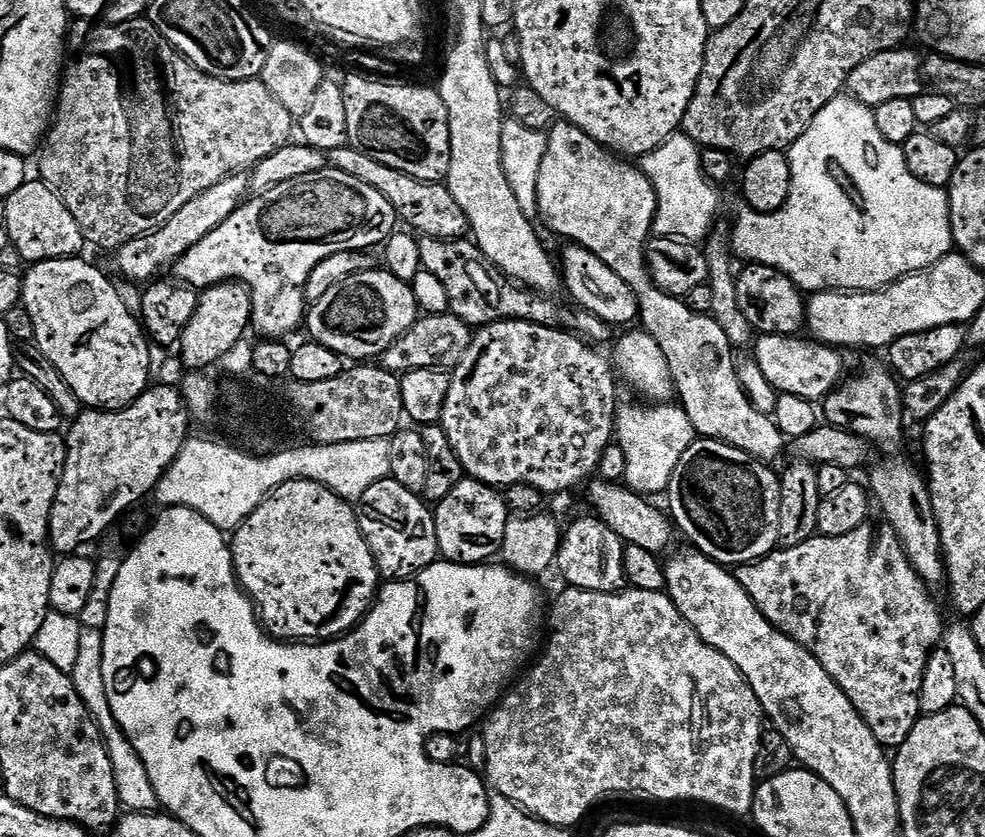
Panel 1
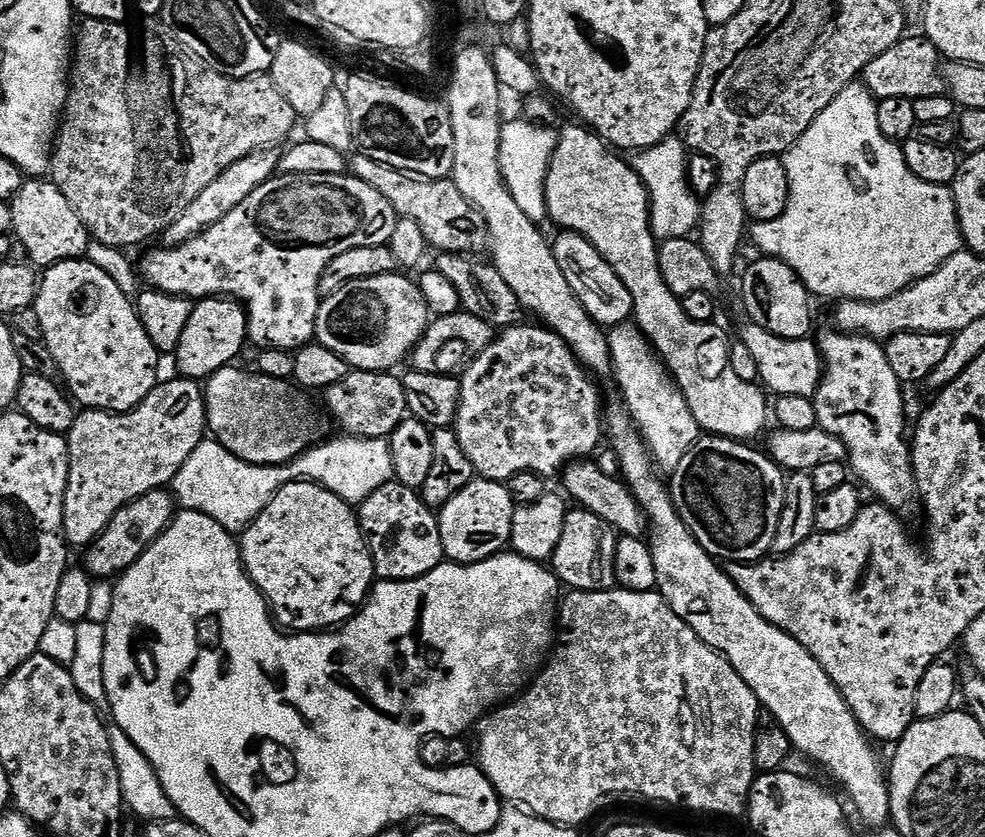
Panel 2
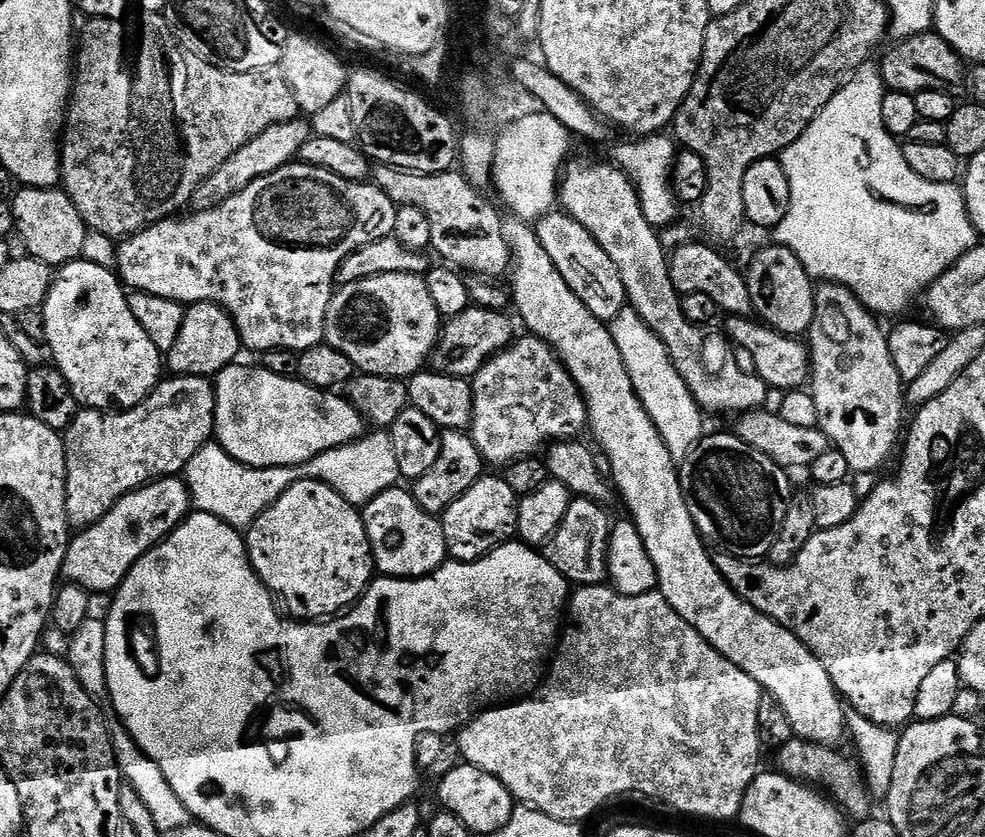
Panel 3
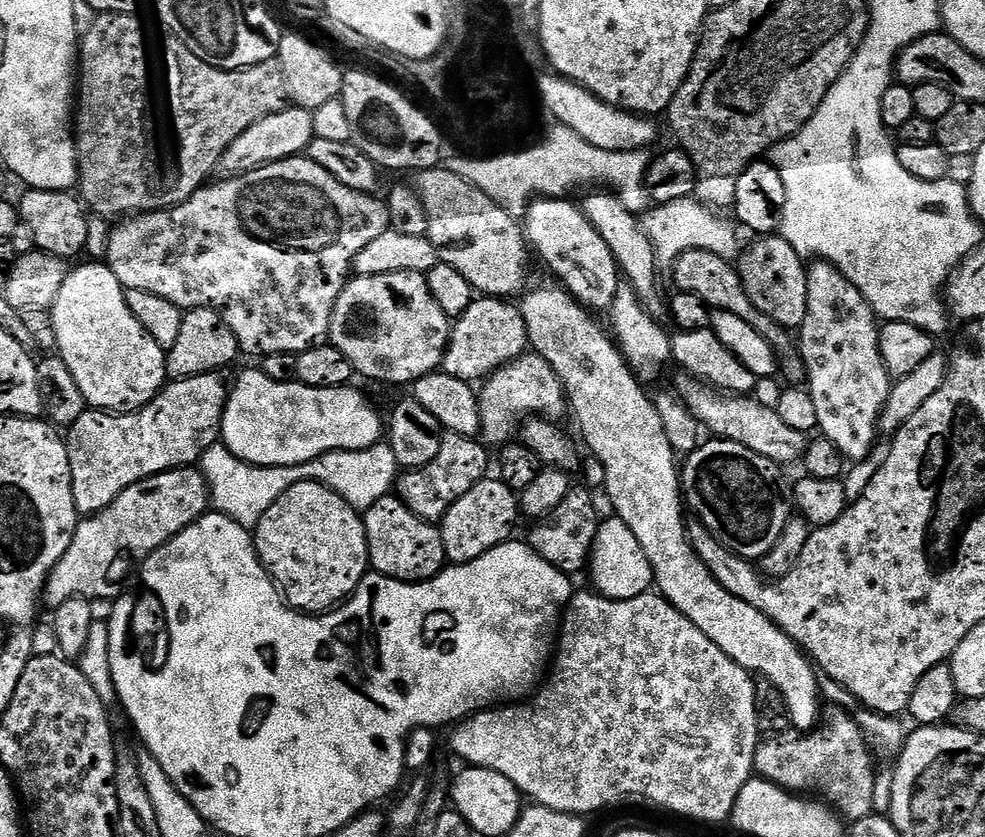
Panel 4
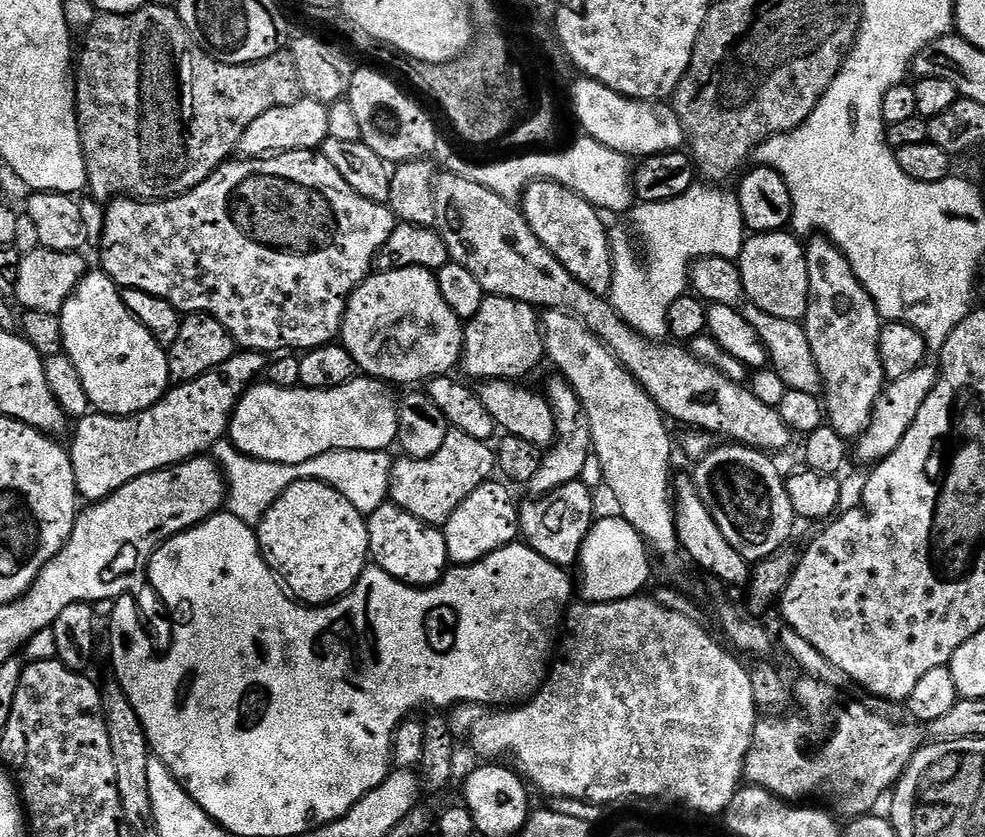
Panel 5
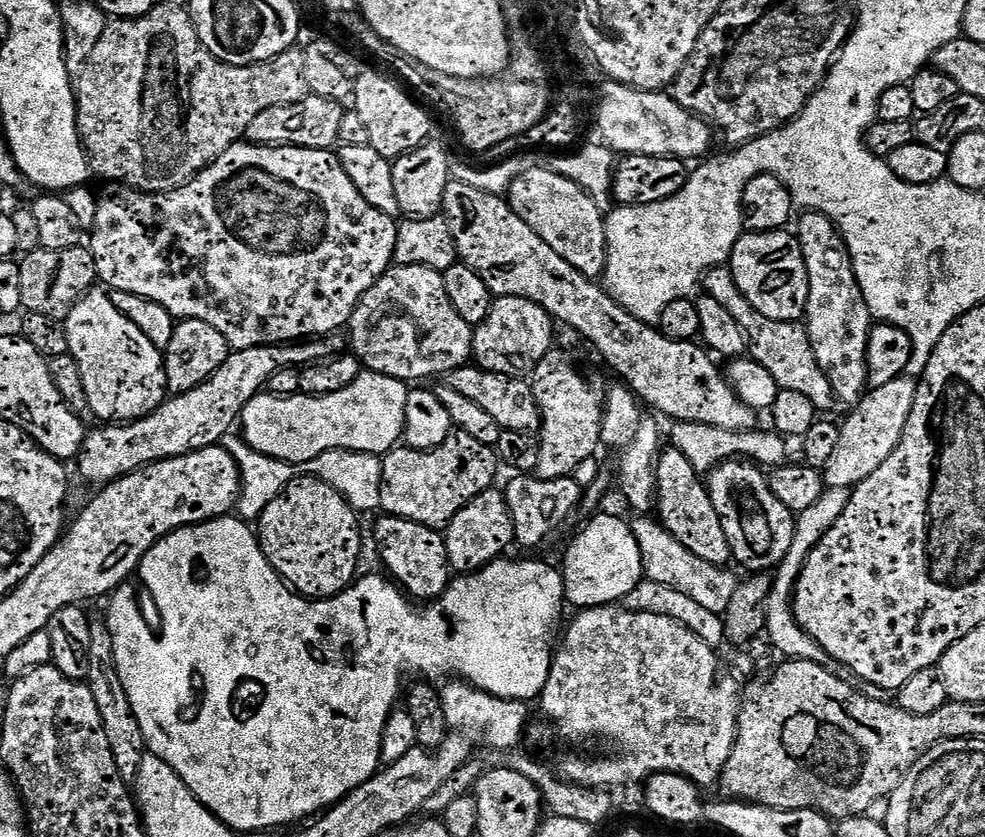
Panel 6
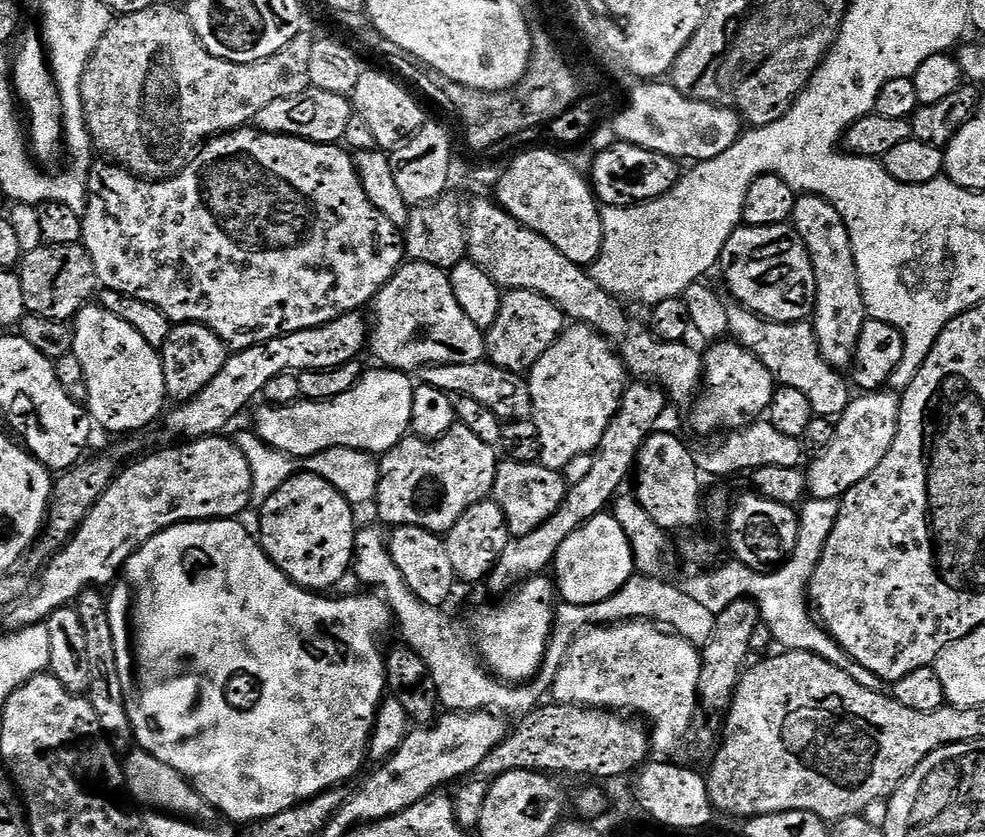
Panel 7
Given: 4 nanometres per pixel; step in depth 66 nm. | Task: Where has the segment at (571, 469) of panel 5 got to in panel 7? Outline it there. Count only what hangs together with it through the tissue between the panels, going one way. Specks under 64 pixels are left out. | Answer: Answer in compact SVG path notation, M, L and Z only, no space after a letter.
M588 324L565 327L542 358L527 373L532 416L542 438L539 463L563 473L574 458L595 453L602 434L620 410L620 400L630 376L613 341Z

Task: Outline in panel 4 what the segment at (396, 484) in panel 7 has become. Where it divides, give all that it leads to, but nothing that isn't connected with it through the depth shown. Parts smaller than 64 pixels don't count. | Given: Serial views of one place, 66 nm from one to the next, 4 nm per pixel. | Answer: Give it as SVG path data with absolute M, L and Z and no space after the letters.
M453 432L445 435L438 450L438 458L421 468L405 471L398 480L398 495L402 503L416 516L429 522L443 521L445 514L474 487L479 480L485 479L488 472L488 452L479 439L470 436L459 436Z

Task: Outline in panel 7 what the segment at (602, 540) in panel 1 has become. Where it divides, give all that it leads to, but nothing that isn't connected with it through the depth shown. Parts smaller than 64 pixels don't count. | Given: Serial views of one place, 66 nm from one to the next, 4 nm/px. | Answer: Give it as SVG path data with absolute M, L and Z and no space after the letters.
M504 458L496 465L496 477L491 499L502 510L513 537L525 536L538 530L562 506L570 485L561 473L550 470L542 463L527 464Z

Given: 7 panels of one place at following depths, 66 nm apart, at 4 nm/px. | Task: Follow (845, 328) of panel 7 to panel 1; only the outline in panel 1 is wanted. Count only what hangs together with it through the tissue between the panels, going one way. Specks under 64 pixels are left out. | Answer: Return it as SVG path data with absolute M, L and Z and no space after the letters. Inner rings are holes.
M887 367L884 368L868 368L864 376L845 379L829 396L824 397L823 419L836 428L853 432L872 446L898 443L906 421L904 397L897 377ZM884 460L881 464L874 464L871 465L872 477L866 480L866 484L879 511L880 508L884 511L883 519L894 530L900 545L908 555L908 560L925 584L943 585L946 580L944 546L932 501L932 491L928 489L925 473L916 472L915 466L908 460Z

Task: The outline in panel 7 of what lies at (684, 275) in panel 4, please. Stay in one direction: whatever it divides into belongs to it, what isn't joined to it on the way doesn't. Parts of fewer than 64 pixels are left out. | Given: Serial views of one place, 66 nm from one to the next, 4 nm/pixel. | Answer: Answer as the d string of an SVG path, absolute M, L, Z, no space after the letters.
M732 302L728 304L728 330L747 352L754 353L762 362L762 366L770 370L777 385L806 394L817 417L838 418L854 399L850 384L848 389L847 382L840 377L843 375L832 368L820 353L816 329L811 323L766 320L757 312L745 308L743 304Z

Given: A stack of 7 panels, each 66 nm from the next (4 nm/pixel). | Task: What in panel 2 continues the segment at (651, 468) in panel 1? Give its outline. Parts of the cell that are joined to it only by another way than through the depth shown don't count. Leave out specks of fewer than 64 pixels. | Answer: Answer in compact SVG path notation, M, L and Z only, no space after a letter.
M635 323L618 324L607 329L606 335L610 346L612 372L616 376L621 394L624 395L623 407L644 437L644 443L648 445L659 471L670 474L695 446L702 430L694 414L690 414L690 406L686 406L686 398L673 380L672 373L665 368L664 361L657 357L652 345Z

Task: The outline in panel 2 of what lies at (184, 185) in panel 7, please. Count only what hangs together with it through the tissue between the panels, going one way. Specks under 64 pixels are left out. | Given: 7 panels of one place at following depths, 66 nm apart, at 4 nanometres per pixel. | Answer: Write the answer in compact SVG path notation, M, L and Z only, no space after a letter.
M285 172L271 176L266 183L258 186L254 190L254 194L250 194L240 206L234 206L234 210L230 210L230 214L226 214L226 218L214 222L214 226L205 228L194 238L181 244L163 246L164 248L149 247L147 249L149 252L141 258L140 264L138 260L138 272L147 283L148 280L152 283L149 285L155 291L168 292L172 296L187 296L193 301L202 300L205 296L231 296L232 299L243 304L244 310L248 314L248 339L253 345L257 344L257 349L286 348L295 350L316 340L316 319L322 299L320 279L326 266L330 266L330 262L334 262L334 258L338 258L338 254L346 254L346 250L354 250L358 246L387 245L390 234L394 234L397 219L394 206L390 206L390 202L386 202L386 198L382 198L382 194L378 194L378 190L374 190L374 186L366 186L366 182L362 182L357 176L351 174L343 176L338 174L290 174Z

